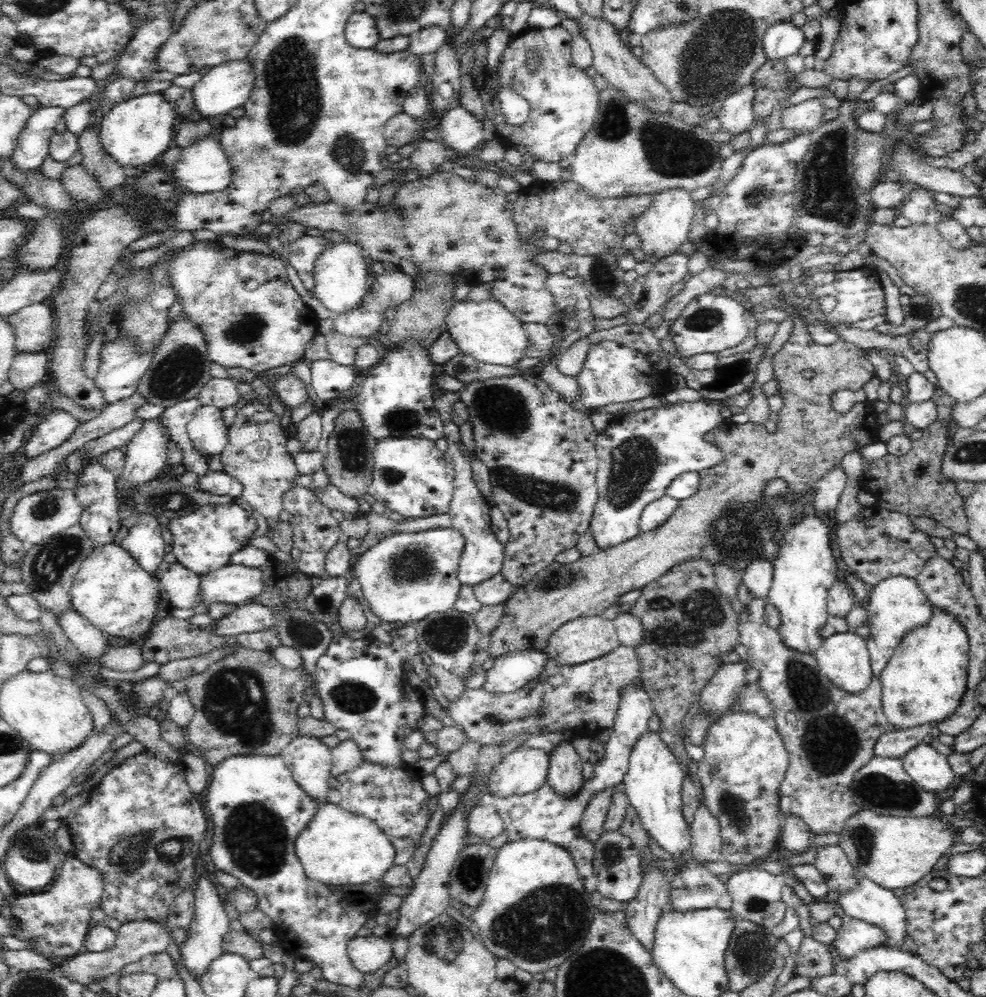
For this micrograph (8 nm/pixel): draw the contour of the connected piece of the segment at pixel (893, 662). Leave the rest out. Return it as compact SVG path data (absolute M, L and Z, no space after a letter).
M932 606L932 618L909 632L881 673L881 700L887 720L896 729L936 725L960 707L967 692L970 638L951 614Z

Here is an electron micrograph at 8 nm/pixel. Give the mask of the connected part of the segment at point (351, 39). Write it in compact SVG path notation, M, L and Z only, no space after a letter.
M354 11L345 24L345 38L354 48L375 48L381 39L376 19L366 11Z

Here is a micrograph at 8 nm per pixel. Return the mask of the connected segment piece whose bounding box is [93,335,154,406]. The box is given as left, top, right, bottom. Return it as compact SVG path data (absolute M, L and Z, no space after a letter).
M120 335L101 348L99 370L93 381L104 393L106 406L136 393L153 355L148 351L138 351L136 345Z

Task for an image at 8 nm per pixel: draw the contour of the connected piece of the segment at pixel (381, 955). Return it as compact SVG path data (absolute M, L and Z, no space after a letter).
M374 935L353 938L347 953L361 973L373 973L394 957L389 939Z

